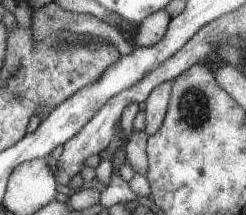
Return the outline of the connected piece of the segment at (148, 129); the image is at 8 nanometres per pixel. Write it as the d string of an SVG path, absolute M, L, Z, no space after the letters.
M172 80L163 81L151 91L145 100L145 133L153 135L163 125L165 115L167 115L167 107L169 107L169 99L171 99L172 87Z

